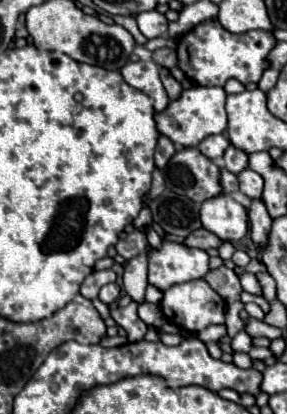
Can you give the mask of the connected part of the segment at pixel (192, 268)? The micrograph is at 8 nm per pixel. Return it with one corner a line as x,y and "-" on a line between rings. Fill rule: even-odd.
163,241
163,247
159,251
151,249
151,255
149,255
149,283
159,287
161,291
165,291
165,289
169,289
177,283
201,279
207,271
209,271
209,255
201,249
191,249
191,247
185,247
181,243
171,243
171,241

